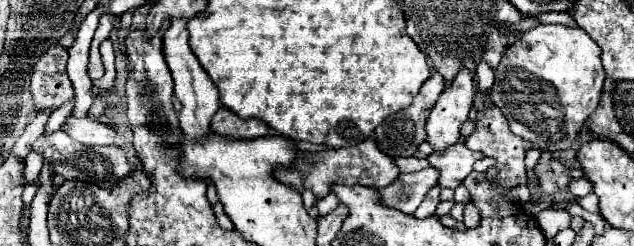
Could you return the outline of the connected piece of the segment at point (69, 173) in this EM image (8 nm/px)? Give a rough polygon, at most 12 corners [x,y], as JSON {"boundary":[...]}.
{"boundary":[[66,132],[40,136],[34,150],[54,172],[104,190],[132,174],[118,146],[86,148]]}

